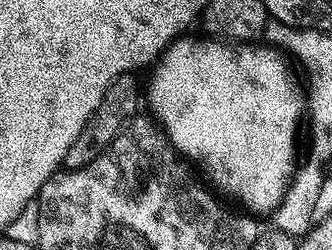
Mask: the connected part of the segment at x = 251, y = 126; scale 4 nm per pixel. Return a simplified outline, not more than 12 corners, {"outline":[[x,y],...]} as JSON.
{"outline":[[170,44],[152,118],[268,212],[306,92],[268,46]]}

